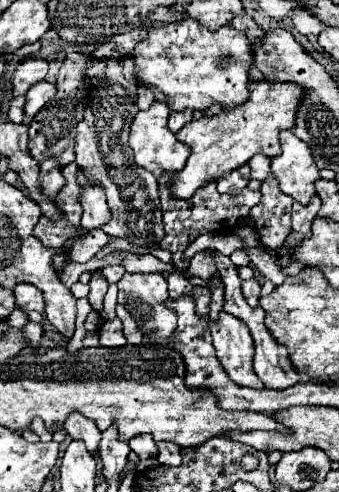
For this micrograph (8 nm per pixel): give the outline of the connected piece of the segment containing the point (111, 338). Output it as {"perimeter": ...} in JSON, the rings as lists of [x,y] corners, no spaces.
{"perimeter":[[[120,318],[102,322],[98,334],[100,334],[100,346],[118,348],[118,346],[124,346],[124,344],[126,344],[126,336],[124,336],[124,332],[122,332],[122,322],[120,322]]]}

